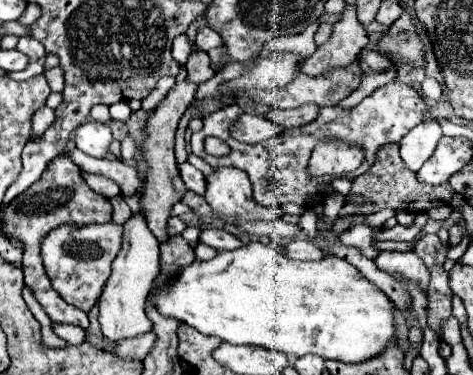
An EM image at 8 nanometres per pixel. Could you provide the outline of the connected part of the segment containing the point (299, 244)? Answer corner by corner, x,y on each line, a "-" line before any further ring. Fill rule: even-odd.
295,239
287,243
285,253
291,259
299,259
299,261
321,261
325,257
319,247
315,247
311,241
305,241
305,239

